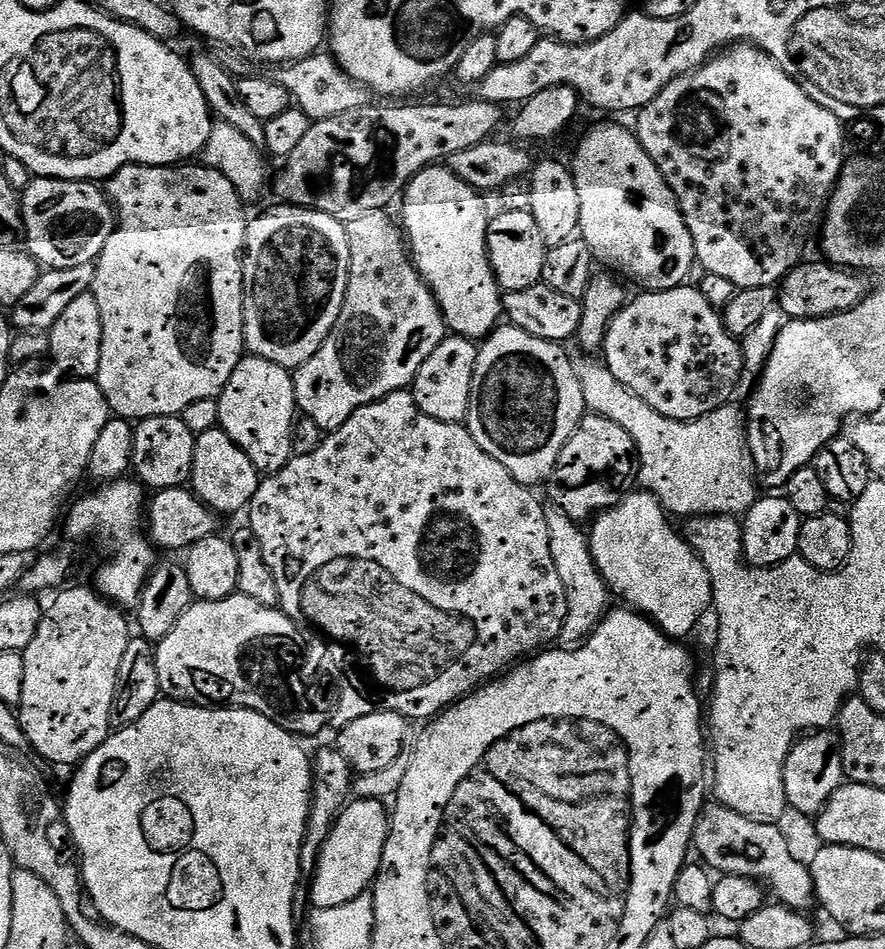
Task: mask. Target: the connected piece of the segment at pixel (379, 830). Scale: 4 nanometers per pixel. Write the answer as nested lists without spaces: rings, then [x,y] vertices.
[[[355,800],[345,804],[320,851],[316,872],[310,877],[313,909],[346,906],[346,902],[354,902],[375,885],[388,841],[390,812],[380,800]]]

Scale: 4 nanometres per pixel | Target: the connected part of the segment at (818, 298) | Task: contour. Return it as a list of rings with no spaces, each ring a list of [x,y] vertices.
[[[831,262],[807,264],[791,268],[778,285],[778,308],[794,320],[817,320],[854,310],[869,296],[869,277],[856,270],[839,267]]]

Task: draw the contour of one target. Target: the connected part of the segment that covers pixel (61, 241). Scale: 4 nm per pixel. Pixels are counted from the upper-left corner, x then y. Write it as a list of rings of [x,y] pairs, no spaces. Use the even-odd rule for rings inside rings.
[[[51,176],[33,178],[27,188],[23,189],[22,211],[27,251],[32,253],[37,264],[48,270],[95,264],[100,259],[106,242],[110,242],[110,234],[116,228],[118,219],[112,201],[99,183],[86,180],[53,180]]]

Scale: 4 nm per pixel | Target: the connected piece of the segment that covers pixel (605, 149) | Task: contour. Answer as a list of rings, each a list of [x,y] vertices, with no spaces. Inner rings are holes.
[[[600,124],[597,128],[590,129],[588,134],[581,138],[580,145],[576,148],[576,157],[570,160],[570,167],[572,169],[574,182],[578,186],[578,199],[582,201],[579,235],[591,246],[595,263],[597,265],[605,264],[605,266],[608,267],[605,269],[611,270],[621,277],[629,276],[630,279],[637,280],[637,282],[641,284],[639,286],[641,289],[650,292],[665,292],[671,288],[681,287],[681,285],[687,281],[688,275],[691,274],[692,265],[696,263],[694,242],[690,238],[690,230],[682,218],[680,207],[676,204],[676,197],[673,196],[672,191],[668,189],[668,184],[662,178],[658,166],[649,158],[646,154],[646,150],[640,144],[640,141],[636,139],[635,131],[633,131],[631,127],[623,128],[620,124]]]

